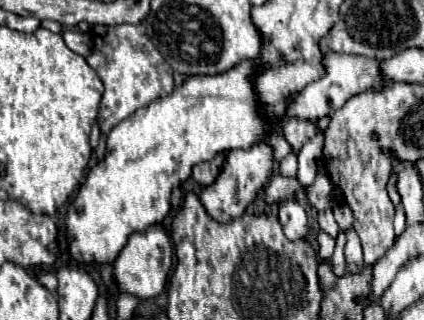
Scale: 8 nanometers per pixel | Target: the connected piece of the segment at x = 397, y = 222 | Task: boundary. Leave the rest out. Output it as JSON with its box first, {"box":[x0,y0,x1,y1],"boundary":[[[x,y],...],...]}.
{"box":[394,204,406,236],"boundary":[[[401,204],[395,206],[395,216],[394,216],[394,231],[397,236],[401,236],[405,232],[406,227],[406,216]]]}

